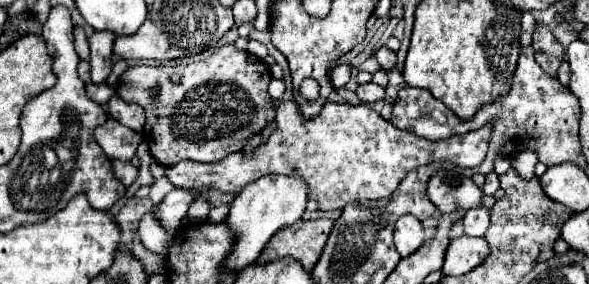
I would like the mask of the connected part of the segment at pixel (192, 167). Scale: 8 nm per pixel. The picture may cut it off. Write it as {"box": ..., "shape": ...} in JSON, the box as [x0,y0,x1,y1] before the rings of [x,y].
{"box":[166,100,494,210],"shape":[[[274,100],[276,130],[266,142],[252,152],[234,152],[220,162],[202,164],[194,160],[178,162],[166,168],[168,180],[184,190],[218,190],[224,194],[240,194],[246,184],[268,174],[302,178],[308,184],[308,196],[318,204],[318,210],[342,210],[350,202],[364,202],[390,196],[410,170],[430,162],[454,162],[462,168],[480,166],[490,144],[494,122],[482,128],[440,142],[422,140],[416,134],[398,130],[366,104],[350,106],[326,102],[314,118],[302,116],[298,104]]]}

